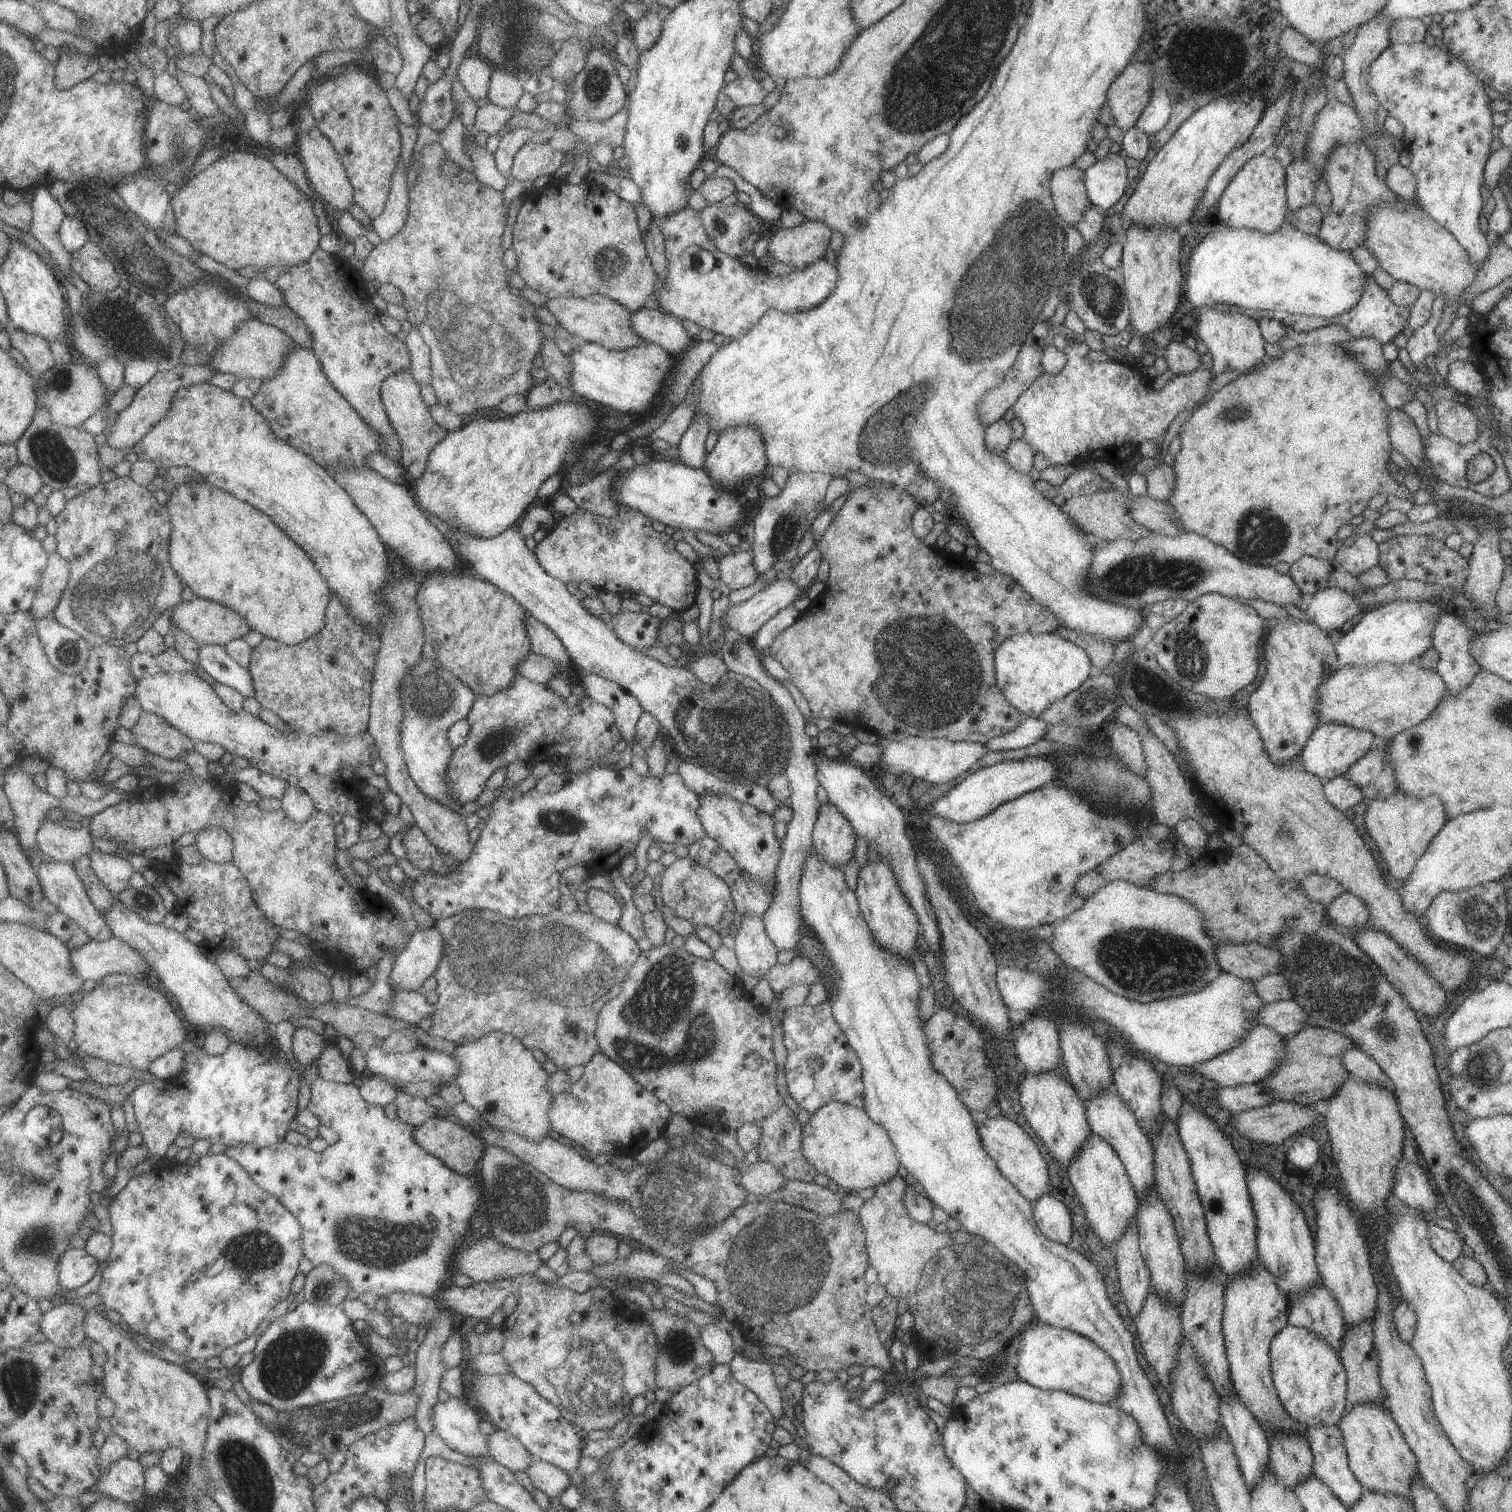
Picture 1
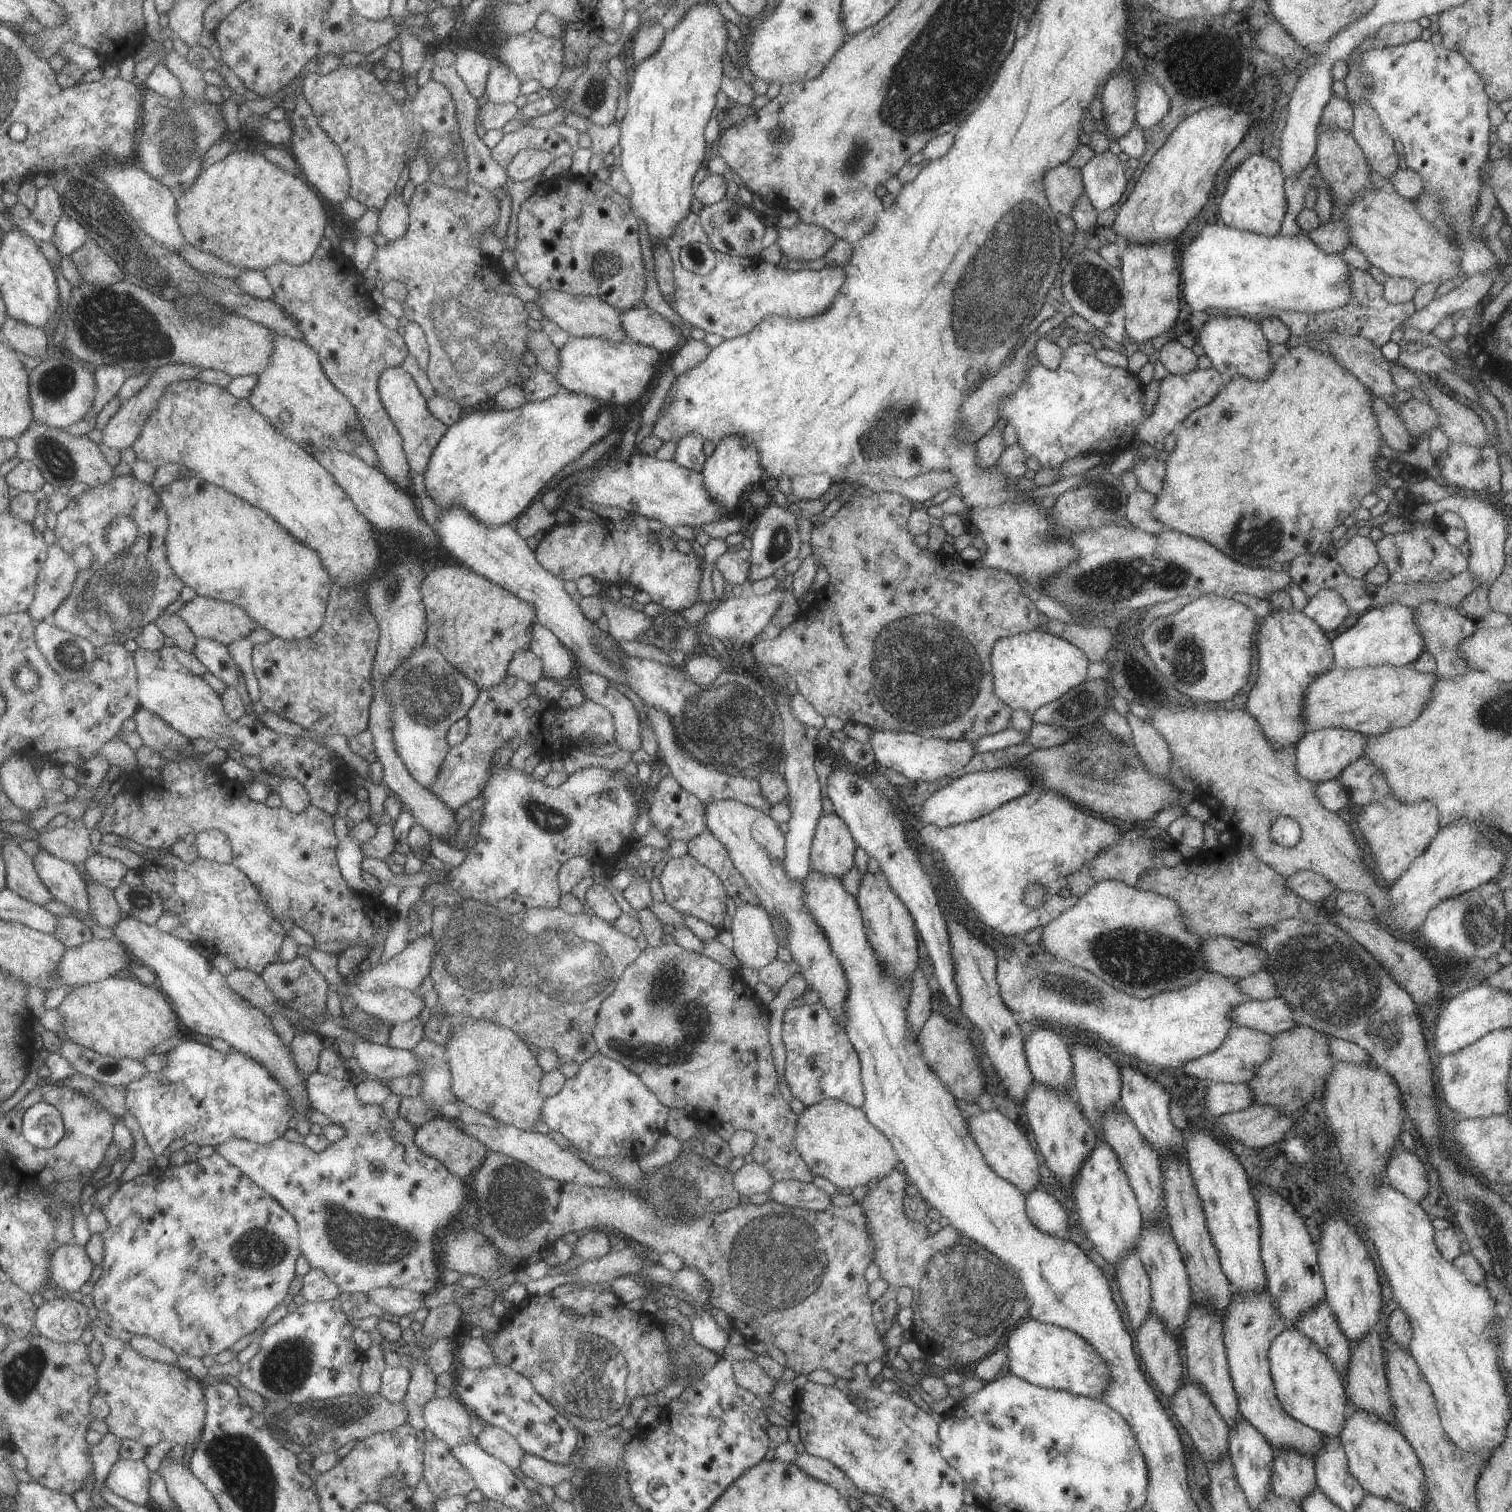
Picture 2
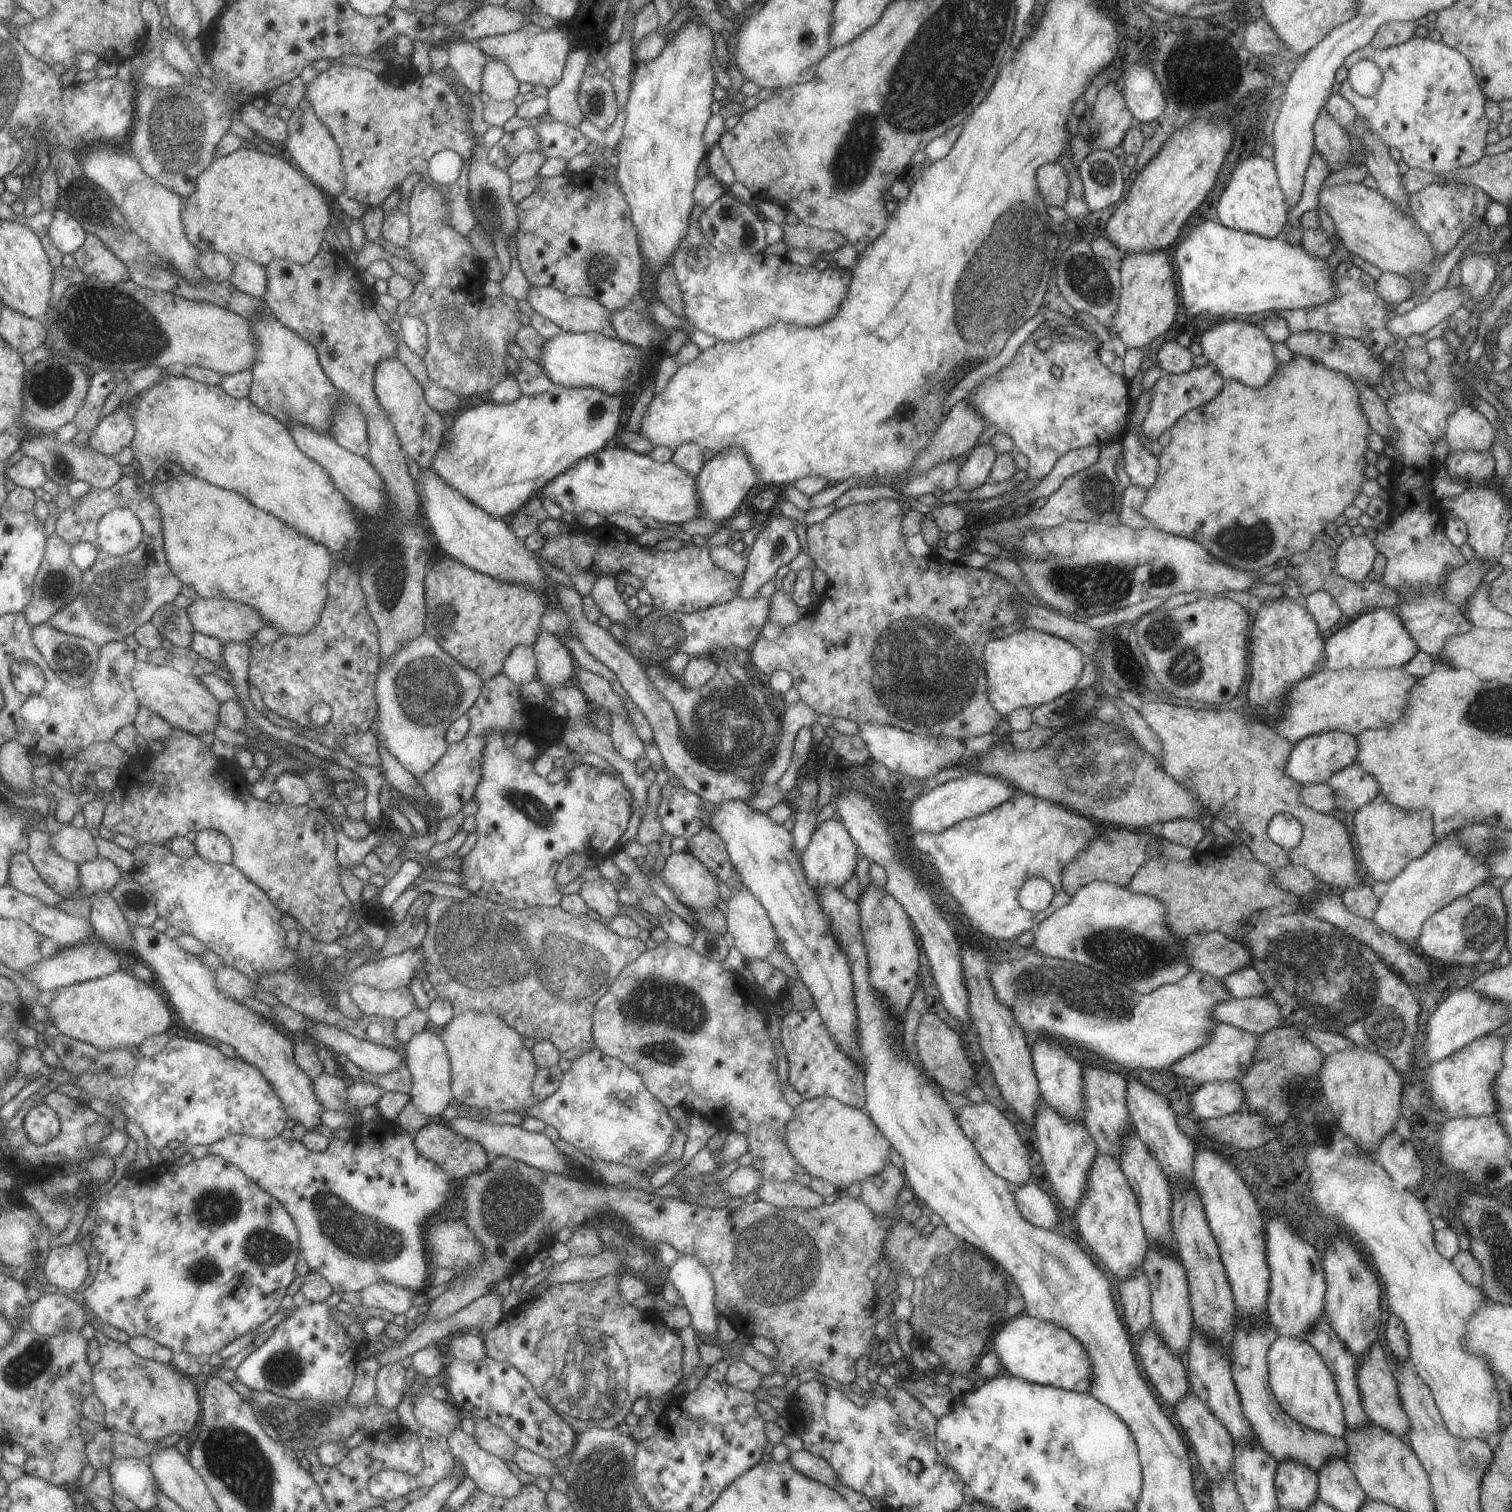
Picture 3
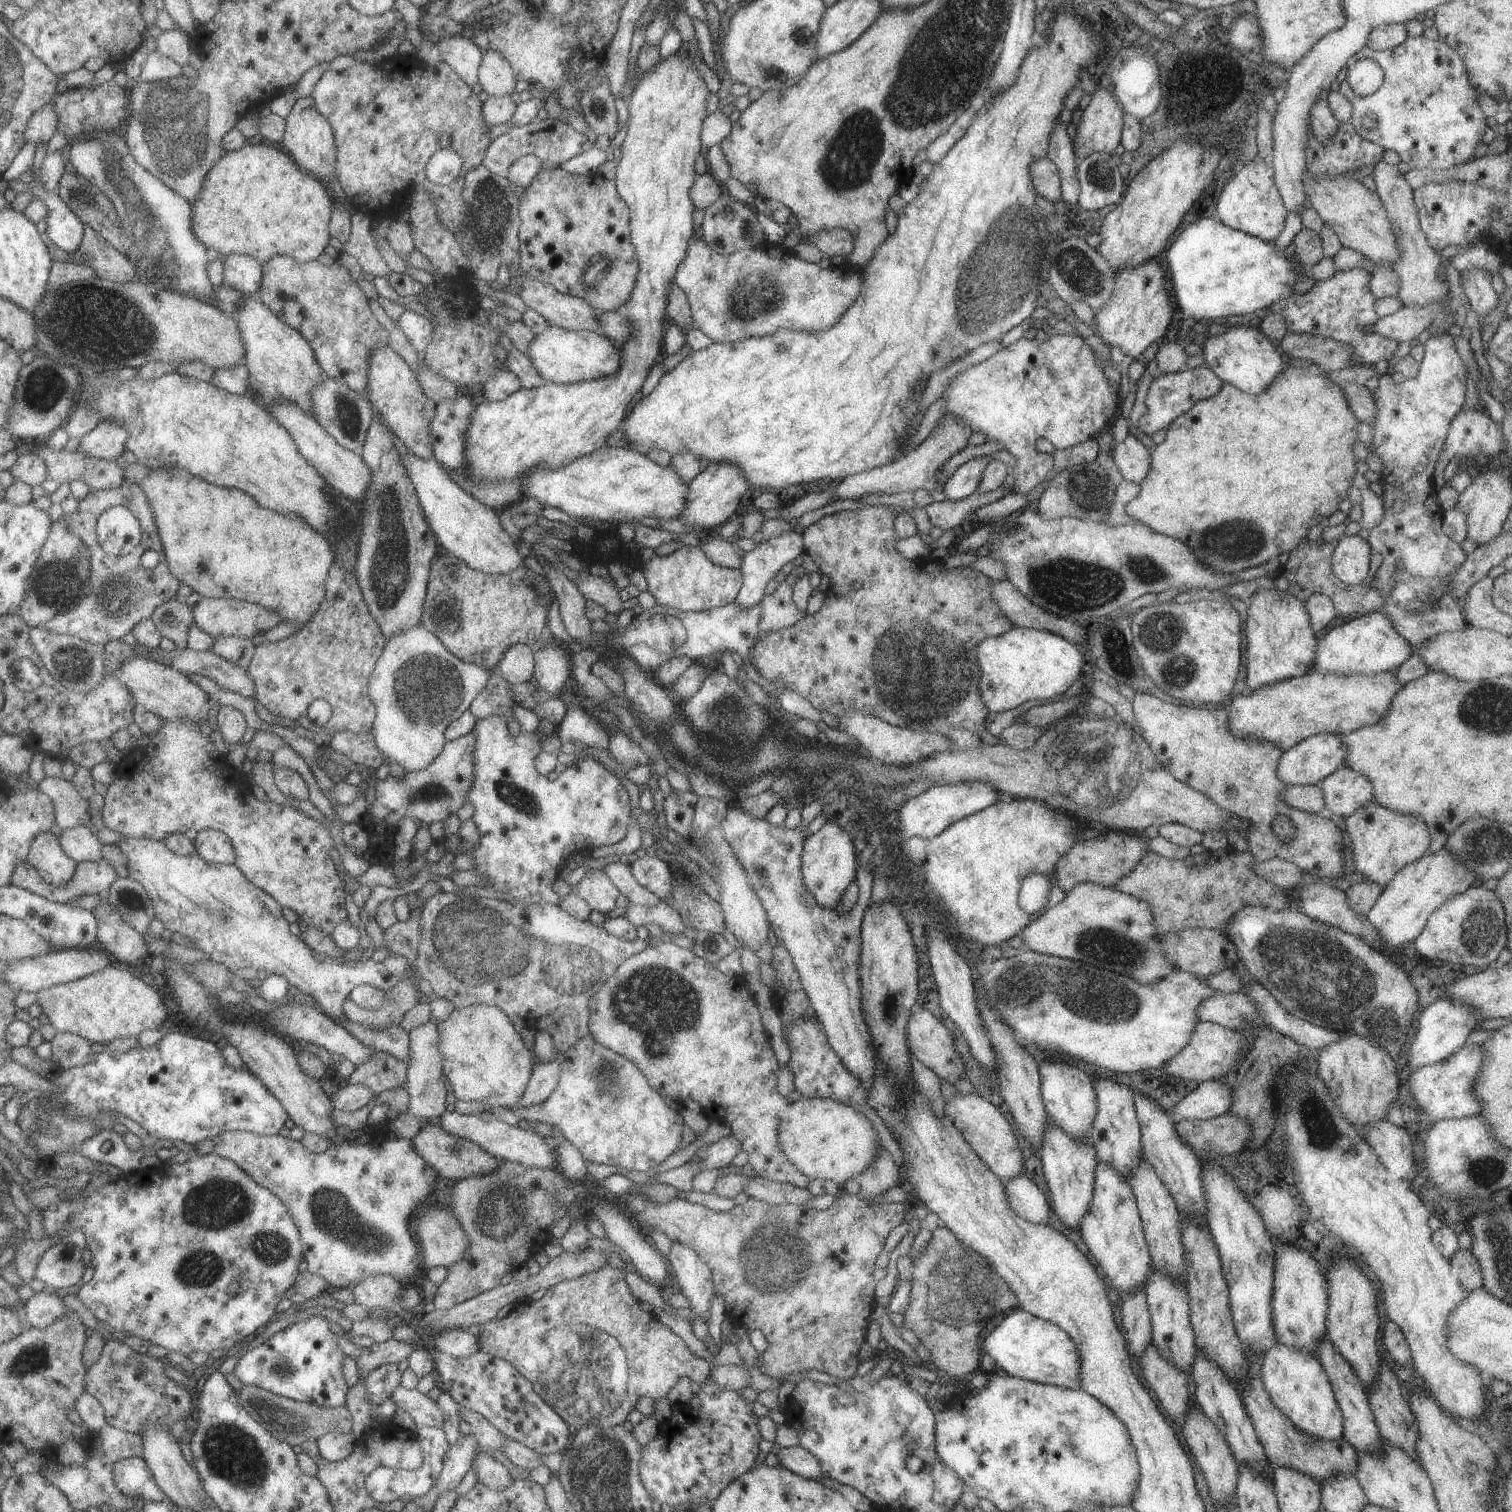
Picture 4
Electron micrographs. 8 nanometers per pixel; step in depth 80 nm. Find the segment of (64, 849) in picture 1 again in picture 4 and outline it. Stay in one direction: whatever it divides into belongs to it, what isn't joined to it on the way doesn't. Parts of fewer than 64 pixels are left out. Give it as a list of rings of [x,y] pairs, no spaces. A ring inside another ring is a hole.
[[[88,825],[63,829],[59,835],[66,852],[79,863],[105,858],[105,845],[100,842],[96,832]]]

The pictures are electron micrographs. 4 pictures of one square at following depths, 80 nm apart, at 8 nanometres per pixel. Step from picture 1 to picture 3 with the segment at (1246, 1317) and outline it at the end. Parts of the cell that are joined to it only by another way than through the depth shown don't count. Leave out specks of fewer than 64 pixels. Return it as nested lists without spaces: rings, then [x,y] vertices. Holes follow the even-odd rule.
[[[1266,1319],[1263,1325],[1247,1323],[1247,1320],[1236,1321],[1231,1341],[1231,1374],[1236,1386],[1242,1411],[1262,1448],[1274,1456],[1274,1460],[1296,1460],[1298,1464],[1304,1464],[1306,1468],[1312,1468],[1314,1472],[1320,1472],[1328,1460],[1346,1458],[1348,1456],[1348,1444],[1343,1437],[1332,1437],[1315,1432],[1302,1426],[1282,1410],[1280,1404],[1272,1393],[1269,1382],[1269,1365],[1267,1355],[1271,1345],[1279,1337],[1275,1327]]]

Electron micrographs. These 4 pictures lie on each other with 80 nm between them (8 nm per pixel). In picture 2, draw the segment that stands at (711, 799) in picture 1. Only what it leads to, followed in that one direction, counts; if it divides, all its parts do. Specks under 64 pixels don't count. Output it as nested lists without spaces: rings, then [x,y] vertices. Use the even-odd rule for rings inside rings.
[[[733,799],[709,802],[706,805],[706,827],[707,832],[716,836],[722,845],[726,848],[730,859],[736,870],[742,874],[750,890],[756,894],[760,900],[760,905],[769,913],[776,914],[782,918],[782,922],[788,928],[788,938],[786,938],[786,947],[792,954],[792,960],[800,964],[800,973],[806,980],[809,988],[816,991],[820,998],[820,1004],[831,1012],[834,1020],[844,1028],[844,1016],[846,1016],[846,998],[848,998],[848,980],[842,969],[840,960],[836,958],[834,950],[830,948],[830,942],[822,928],[816,924],[814,916],[804,904],[804,882],[802,880],[792,880],[786,870],[784,870],[784,858],[786,858],[786,834],[780,830],[779,825],[769,816],[766,811],[757,810],[752,806],[747,806],[742,802]]]

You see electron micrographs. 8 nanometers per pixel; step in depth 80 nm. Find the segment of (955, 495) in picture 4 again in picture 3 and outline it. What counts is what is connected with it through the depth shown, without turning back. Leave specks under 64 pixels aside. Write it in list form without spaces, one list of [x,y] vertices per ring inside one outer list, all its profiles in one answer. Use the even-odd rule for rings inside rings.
[[[980,442],[970,452],[958,474],[958,484],[962,491],[970,492],[989,482],[990,470],[997,458],[996,450],[989,442]]]

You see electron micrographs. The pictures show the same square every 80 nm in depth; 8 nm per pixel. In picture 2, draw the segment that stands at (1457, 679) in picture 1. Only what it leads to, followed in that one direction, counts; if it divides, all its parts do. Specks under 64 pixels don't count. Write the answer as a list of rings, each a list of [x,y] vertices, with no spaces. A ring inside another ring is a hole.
[[[1434,600],[1420,602],[1418,606],[1412,607],[1412,610],[1414,610],[1416,626],[1418,626],[1422,638],[1425,640],[1424,650],[1430,652],[1430,655],[1434,656],[1434,660],[1436,660],[1436,676],[1456,678],[1456,676],[1466,674],[1470,668],[1468,662],[1462,658],[1462,654],[1460,654],[1458,648],[1460,648],[1460,642],[1462,642],[1464,638],[1468,638],[1468,636],[1474,634],[1480,627],[1480,624],[1460,608],[1440,604],[1440,602],[1434,602]]]

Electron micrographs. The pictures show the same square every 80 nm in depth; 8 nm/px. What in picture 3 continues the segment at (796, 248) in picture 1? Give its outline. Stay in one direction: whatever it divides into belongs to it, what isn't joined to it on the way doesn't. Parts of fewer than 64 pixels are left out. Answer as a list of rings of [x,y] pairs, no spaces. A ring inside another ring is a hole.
[[[804,224],[798,226],[783,226],[784,238],[782,243],[786,244],[790,249],[804,248],[808,252],[822,255],[830,254],[838,248],[842,248],[844,244],[848,244],[846,236],[840,232],[824,231],[814,227],[808,227]]]

